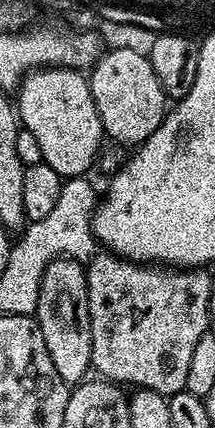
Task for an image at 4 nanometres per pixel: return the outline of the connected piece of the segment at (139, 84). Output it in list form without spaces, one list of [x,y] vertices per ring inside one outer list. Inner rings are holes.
[[[111,48],[100,53],[95,65],[90,67],[89,81],[93,104],[97,104],[97,116],[101,116],[103,133],[108,139],[115,142],[124,142],[130,148],[138,147],[163,123],[163,116],[169,109],[169,99],[163,93],[161,80],[157,80],[157,72],[153,72],[150,57],[141,52],[133,52],[130,48]]]

